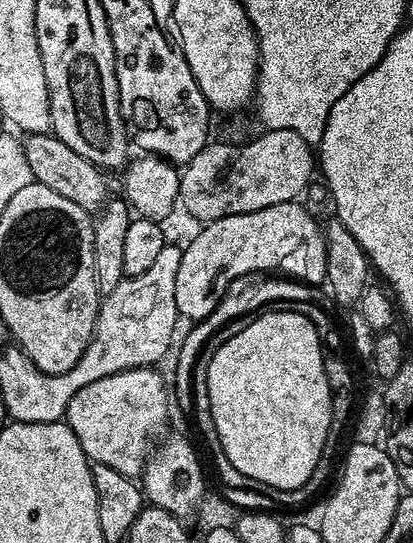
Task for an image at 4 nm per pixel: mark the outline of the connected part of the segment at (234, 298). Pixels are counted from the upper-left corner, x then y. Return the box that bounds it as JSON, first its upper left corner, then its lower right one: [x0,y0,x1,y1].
[172,277,308,420]

